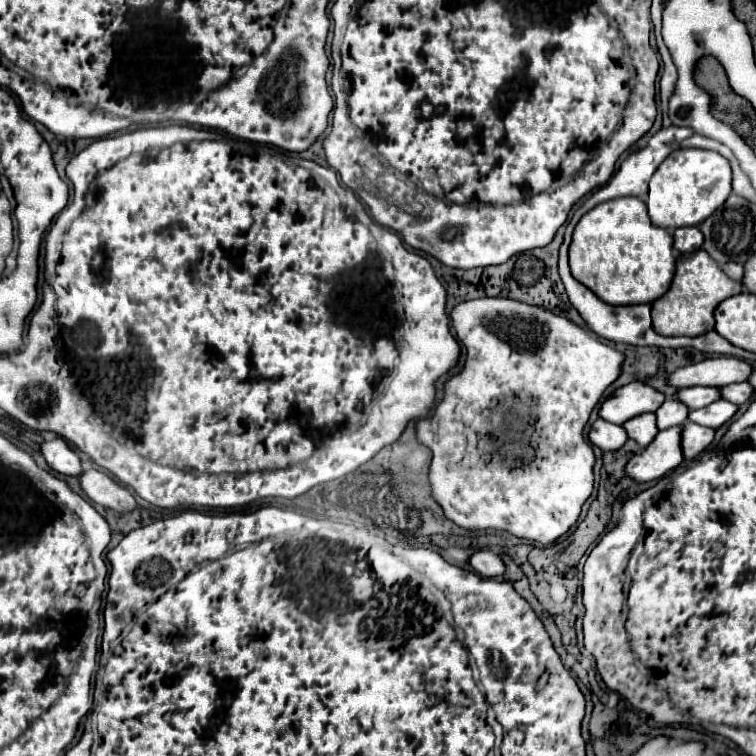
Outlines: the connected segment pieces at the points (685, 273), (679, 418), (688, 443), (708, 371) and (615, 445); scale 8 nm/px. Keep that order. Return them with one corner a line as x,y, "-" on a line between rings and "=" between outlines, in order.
704,250
680,254
670,290
652,304
652,326
662,336
702,336
704,332
714,330
716,306
738,292
742,292
742,284
726,278
720,266
=
666,398
666,402
656,410
658,416
658,428
670,428
670,426
678,426
684,424
688,420
688,412
684,402
676,402
674,398
=
686,422
682,430
682,452
686,460
696,458
712,440
716,430
708,426
698,426
694,422
=
706,358
698,364
684,366
676,370
668,382
676,388
690,388
690,386
728,386
736,382
748,382
752,374
752,366
740,358
=
598,418
592,424
592,430
590,430
588,438
590,438
592,444
596,444
604,452
608,452
608,450
620,450
626,444
628,434
626,434
626,430
622,430
622,426

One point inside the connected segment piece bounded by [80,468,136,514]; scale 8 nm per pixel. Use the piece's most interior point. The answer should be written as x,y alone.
100,488

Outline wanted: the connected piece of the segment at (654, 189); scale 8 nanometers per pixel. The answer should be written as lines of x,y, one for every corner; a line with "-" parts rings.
680,148
672,152
654,172
650,180
648,214
656,226
676,230
682,226
696,226
704,222
732,192
730,164
724,156
712,150

